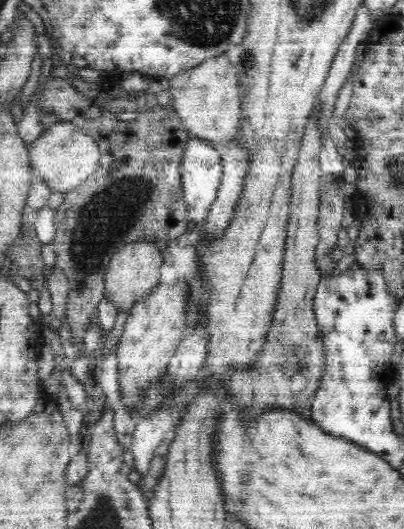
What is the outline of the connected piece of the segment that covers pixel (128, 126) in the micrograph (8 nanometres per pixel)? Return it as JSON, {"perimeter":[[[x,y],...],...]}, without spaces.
{"perimeter":[[[157,106],[148,113],[139,113],[136,119],[121,121],[111,118],[80,117],[77,122],[80,129],[91,135],[101,153],[100,166],[88,180],[90,197],[106,197],[106,203],[84,203],[84,186],[80,185],[63,195],[62,203],[56,210],[56,235],[52,249],[56,255],[55,263],[68,278],[70,295],[68,295],[66,316],[72,343],[83,343],[85,325],[93,321],[97,305],[104,298],[105,275],[115,251],[132,242],[150,241],[160,248],[166,246],[192,225],[188,217],[188,204],[184,201],[181,183],[181,156],[184,155],[185,141],[190,132],[185,128],[177,112],[168,106]]]}

